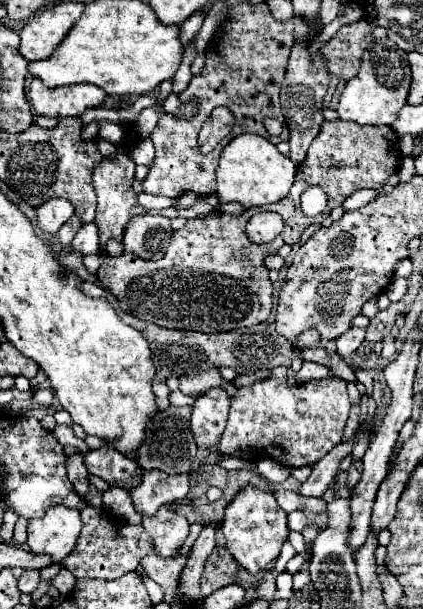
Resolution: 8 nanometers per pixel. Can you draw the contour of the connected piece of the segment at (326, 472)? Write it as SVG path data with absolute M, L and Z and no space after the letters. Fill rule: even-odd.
M354 437L348 441L348 443L338 443L326 457L322 457L318 461L318 465L312 467L312 473L310 477L298 487L298 493L300 495L314 495L314 497L322 497L328 483L332 481L332 477L336 475L338 471L338 463L344 455L348 455L352 451L352 443L354 443Z

